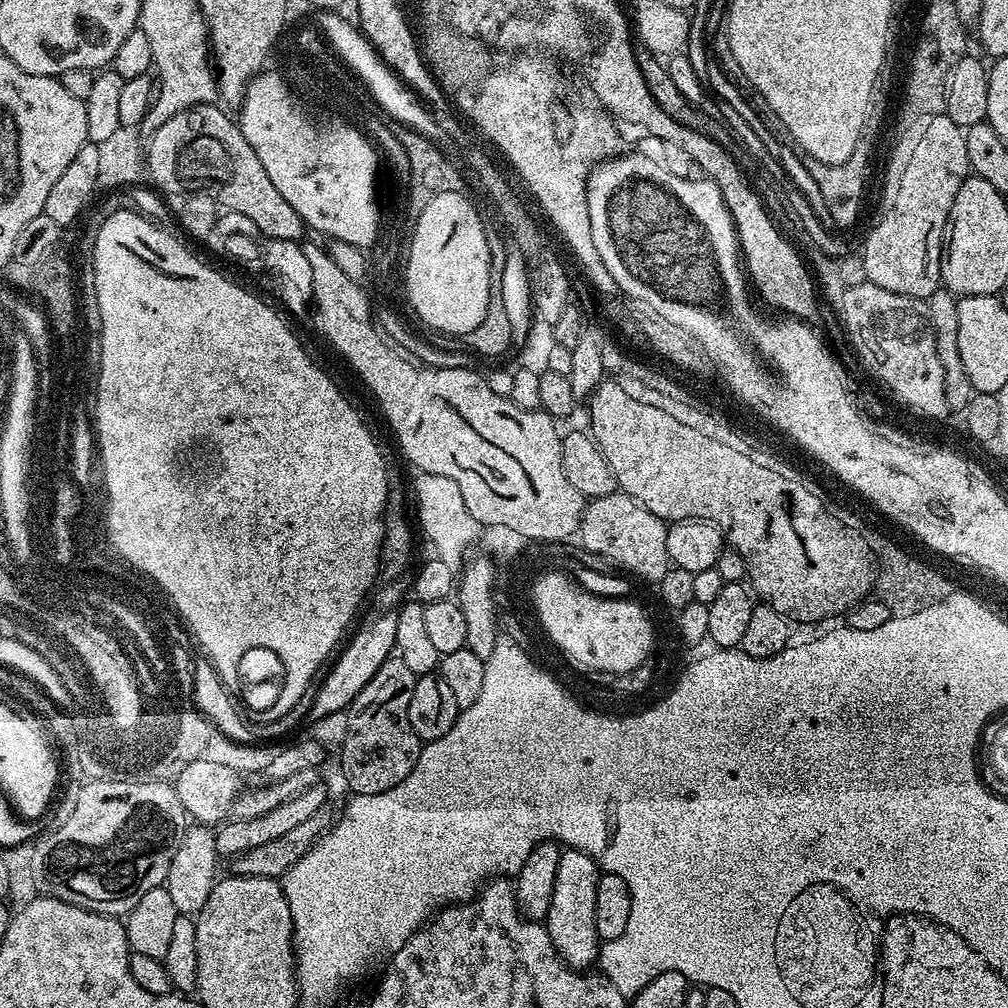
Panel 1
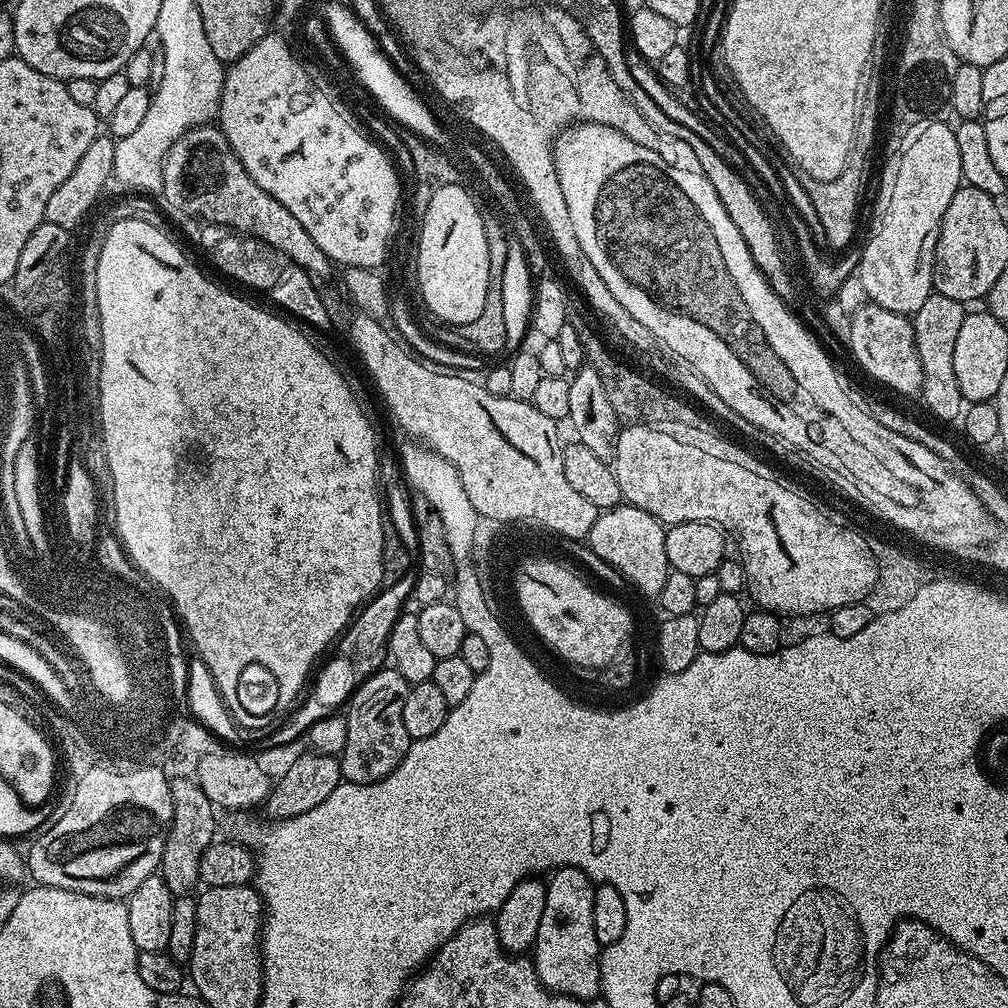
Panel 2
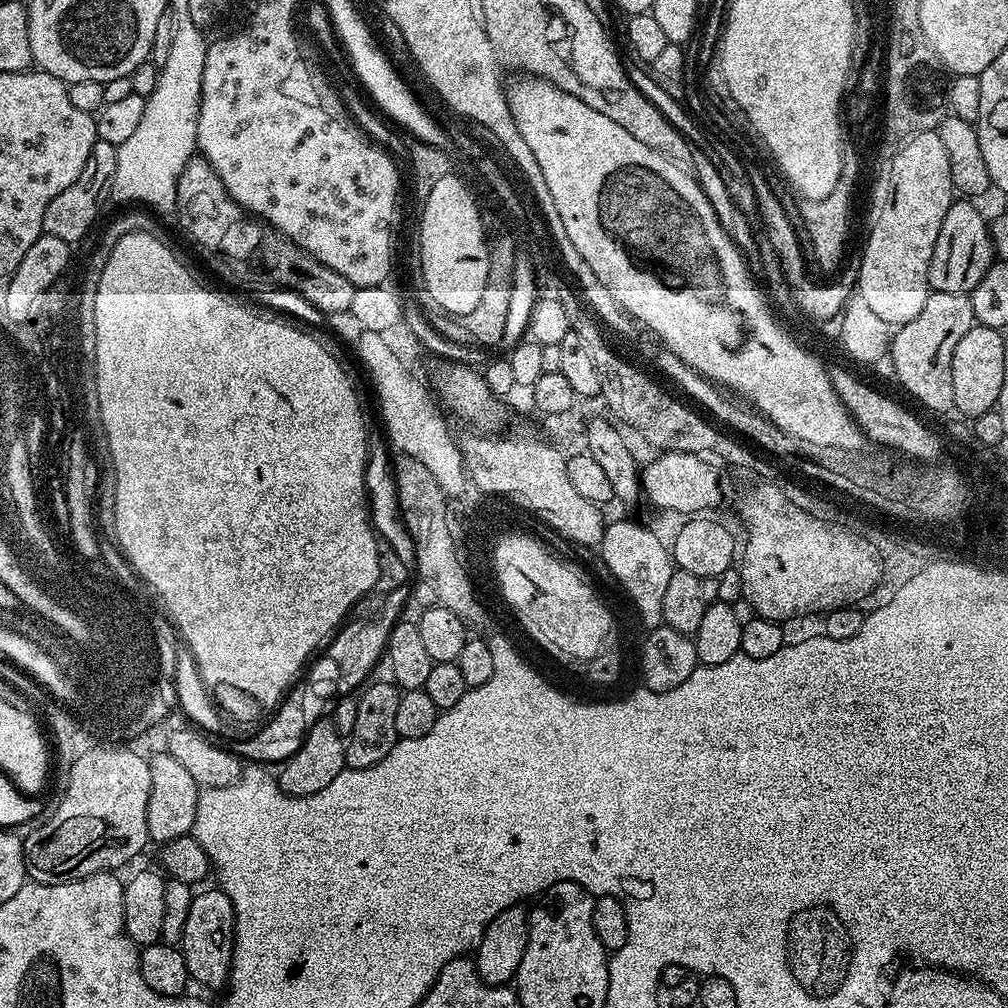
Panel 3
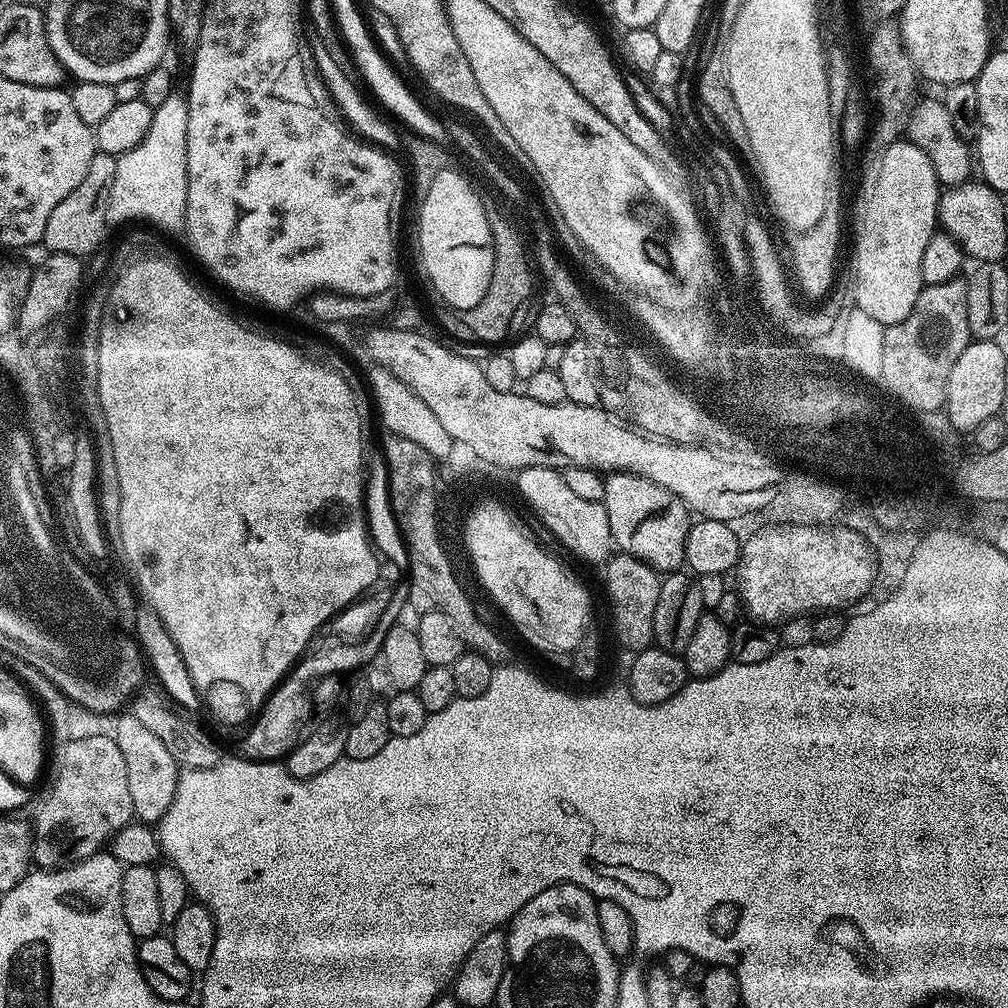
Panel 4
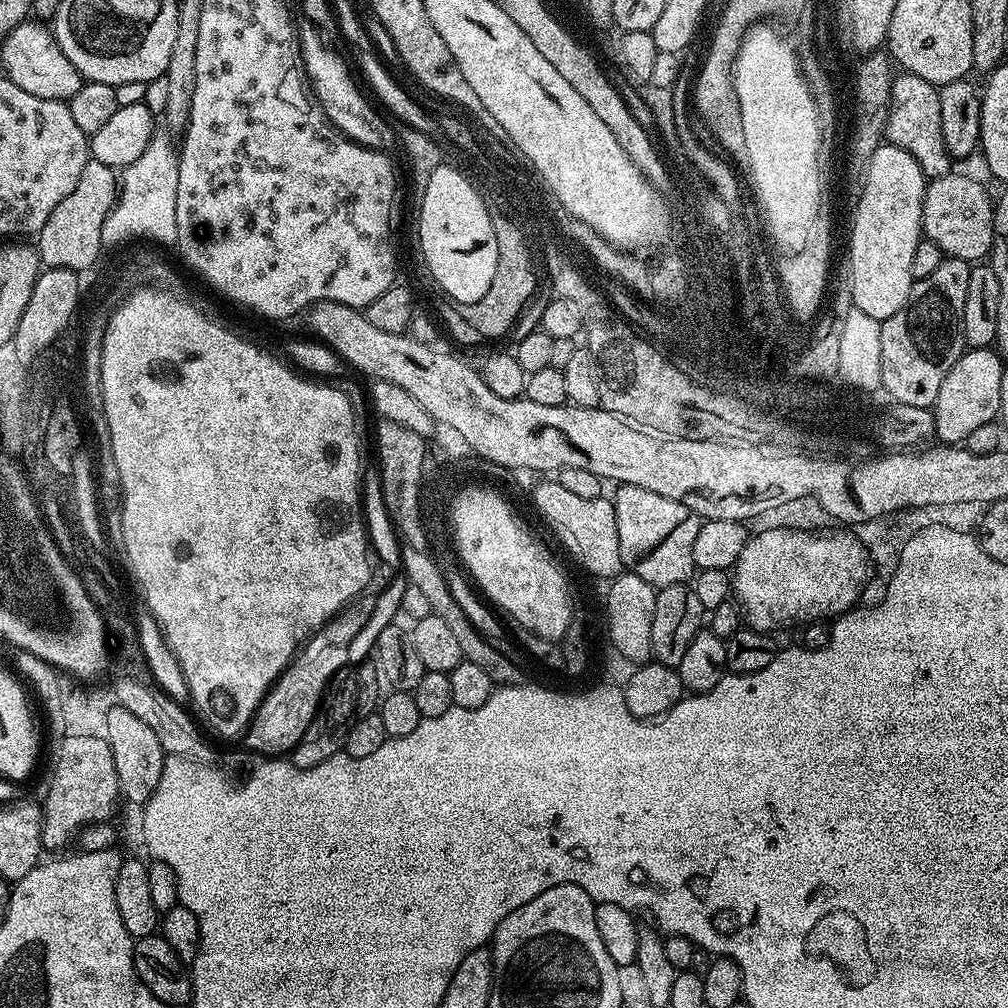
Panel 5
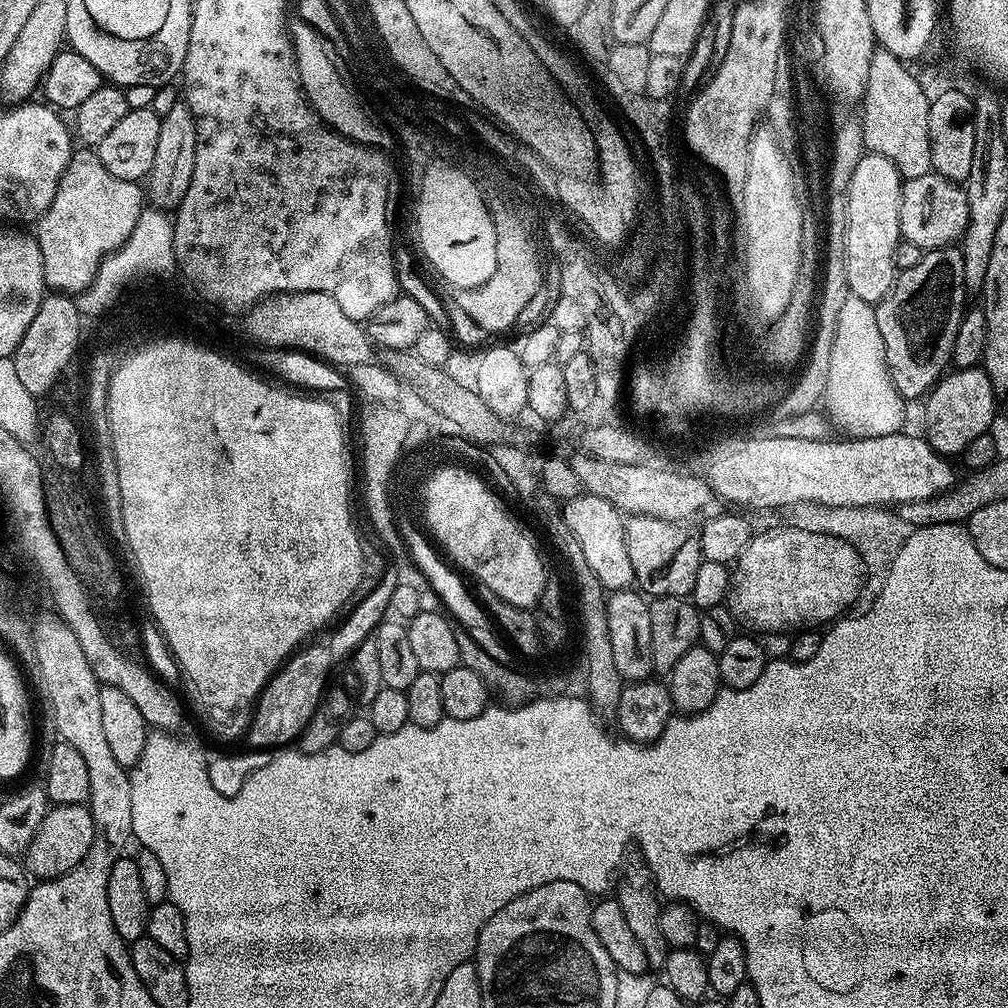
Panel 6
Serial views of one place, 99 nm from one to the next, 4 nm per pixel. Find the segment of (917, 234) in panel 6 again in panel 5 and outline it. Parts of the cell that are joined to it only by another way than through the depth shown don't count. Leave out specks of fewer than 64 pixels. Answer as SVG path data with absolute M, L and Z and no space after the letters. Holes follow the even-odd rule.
M953 170L927 181L922 202L923 235L953 260L980 262L991 253L995 242L993 197L972 176Z

